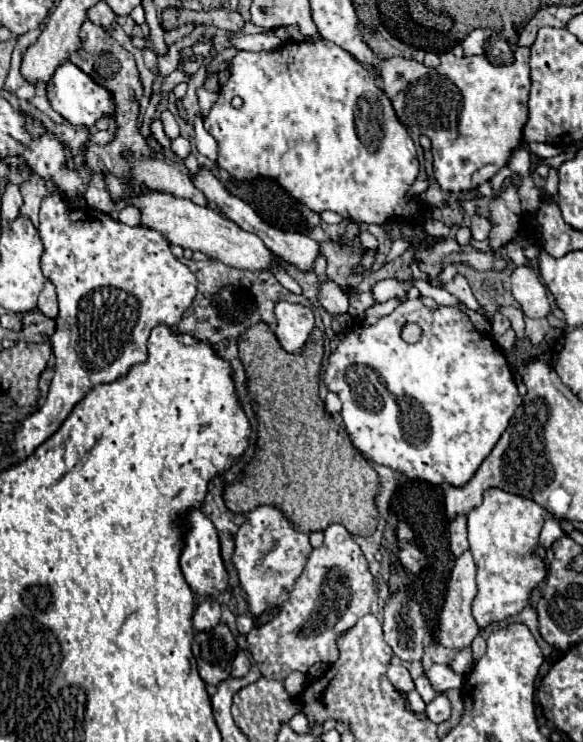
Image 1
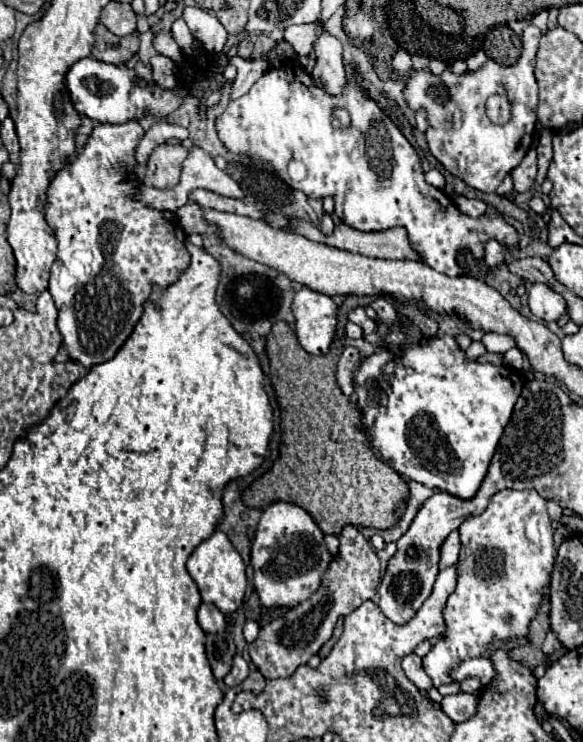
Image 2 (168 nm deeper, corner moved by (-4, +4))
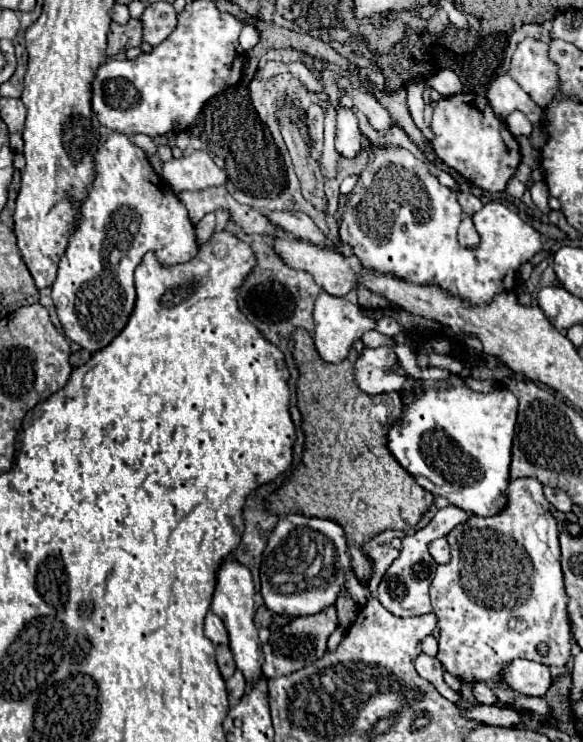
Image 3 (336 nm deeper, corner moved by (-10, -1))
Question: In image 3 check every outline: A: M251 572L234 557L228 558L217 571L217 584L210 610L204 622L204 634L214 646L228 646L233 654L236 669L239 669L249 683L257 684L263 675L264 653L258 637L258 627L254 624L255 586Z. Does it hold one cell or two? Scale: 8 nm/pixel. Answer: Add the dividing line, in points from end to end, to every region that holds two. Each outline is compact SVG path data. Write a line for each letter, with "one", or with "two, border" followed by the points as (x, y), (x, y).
A: two, border (209, 610), (212, 610), (222, 620), (227, 631), (228, 646)

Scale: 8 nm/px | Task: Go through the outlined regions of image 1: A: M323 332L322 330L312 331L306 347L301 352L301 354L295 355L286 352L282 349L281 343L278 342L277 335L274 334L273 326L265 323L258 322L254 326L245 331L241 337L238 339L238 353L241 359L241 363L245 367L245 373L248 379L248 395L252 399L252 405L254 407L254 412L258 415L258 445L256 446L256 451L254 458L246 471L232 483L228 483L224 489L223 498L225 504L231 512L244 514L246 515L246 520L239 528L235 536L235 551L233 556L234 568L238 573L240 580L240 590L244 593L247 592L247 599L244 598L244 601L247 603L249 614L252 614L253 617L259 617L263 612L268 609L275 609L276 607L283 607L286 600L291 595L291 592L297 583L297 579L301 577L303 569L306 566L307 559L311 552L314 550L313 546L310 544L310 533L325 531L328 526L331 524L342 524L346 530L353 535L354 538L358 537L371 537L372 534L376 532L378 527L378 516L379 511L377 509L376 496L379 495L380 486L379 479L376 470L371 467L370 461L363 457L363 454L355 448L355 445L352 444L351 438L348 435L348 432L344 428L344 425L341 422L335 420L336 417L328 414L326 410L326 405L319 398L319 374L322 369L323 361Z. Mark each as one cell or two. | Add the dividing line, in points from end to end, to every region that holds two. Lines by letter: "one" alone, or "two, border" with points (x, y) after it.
A: two, border (246, 515), (258, 505), (274, 505), (296, 529), (309, 535)

